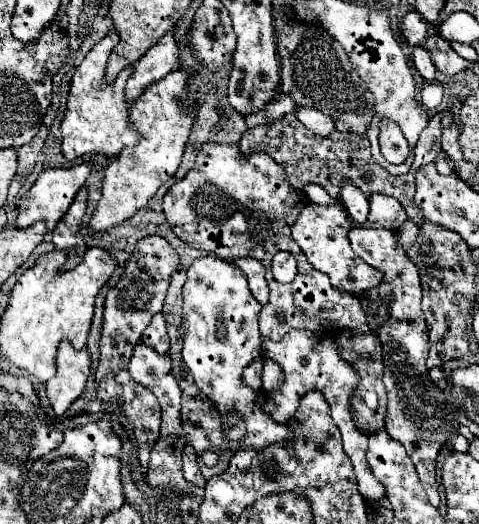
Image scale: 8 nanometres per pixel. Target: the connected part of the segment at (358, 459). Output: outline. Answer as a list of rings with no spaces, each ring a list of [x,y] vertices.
[[[290,329],[290,333],[286,333],[282,341],[264,341],[264,337],[262,337],[262,355],[274,359],[284,369],[284,383],[280,385],[280,389],[274,389],[272,393],[266,393],[266,405],[264,405],[264,409],[272,415],[272,419],[278,421],[278,423],[290,421],[292,415],[298,409],[300,399],[310,389],[320,391],[324,395],[324,399],[328,401],[328,405],[332,409],[334,423],[338,425],[338,429],[342,433],[344,451],[352,459],[360,493],[366,497],[366,501],[380,499],[384,495],[384,487],[372,475],[372,471],[368,469],[368,461],[366,461],[368,437],[354,427],[352,417],[350,417],[350,395],[356,389],[356,385],[358,385],[358,377],[350,369],[350,365],[340,359],[340,355],[336,351],[332,339],[324,339],[324,335],[316,335],[314,331]]]

